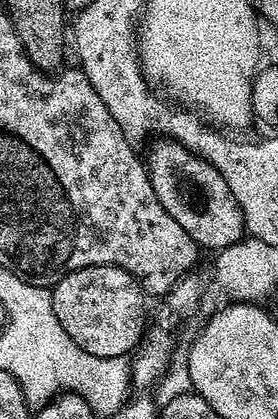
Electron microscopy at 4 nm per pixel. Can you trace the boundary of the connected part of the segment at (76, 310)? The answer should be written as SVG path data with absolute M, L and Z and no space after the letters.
M110 265L83 267L57 279L51 293L58 325L70 333L74 345L86 349L86 353L94 357L122 359L131 356L146 335L146 295L136 278L126 273L126 269Z

